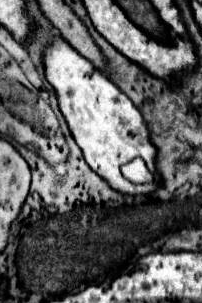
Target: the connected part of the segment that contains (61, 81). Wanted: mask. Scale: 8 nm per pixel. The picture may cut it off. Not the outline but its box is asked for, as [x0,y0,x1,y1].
[45,38,161,196]

